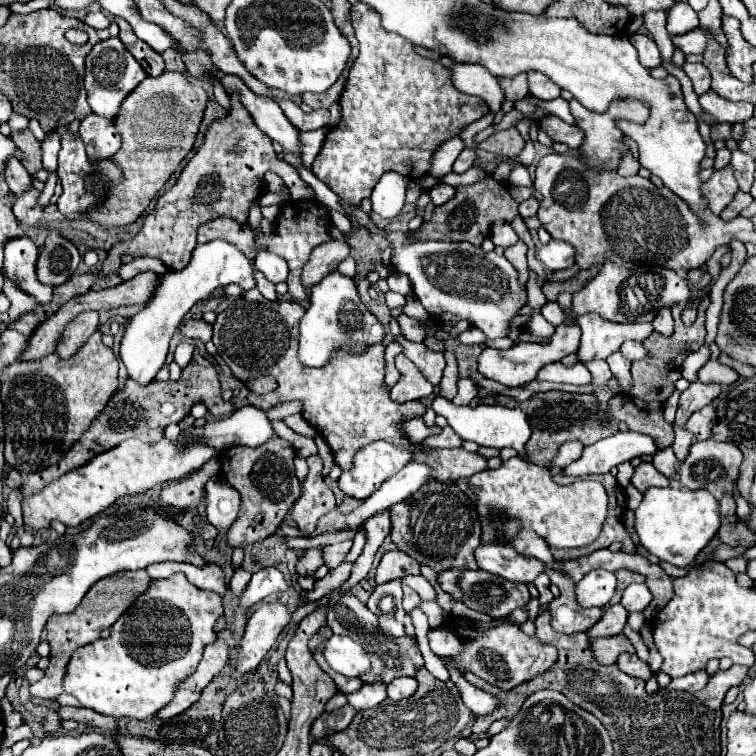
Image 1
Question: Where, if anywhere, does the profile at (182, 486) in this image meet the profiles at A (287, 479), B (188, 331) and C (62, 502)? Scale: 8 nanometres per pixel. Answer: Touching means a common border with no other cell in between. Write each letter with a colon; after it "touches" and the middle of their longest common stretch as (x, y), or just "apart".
A: touches (220, 461)
B: apart
C: touches (192, 472)

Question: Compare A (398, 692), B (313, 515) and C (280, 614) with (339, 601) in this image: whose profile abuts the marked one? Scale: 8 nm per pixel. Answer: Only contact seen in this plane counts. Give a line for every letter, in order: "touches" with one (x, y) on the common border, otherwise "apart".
A: touches (399, 677)
B: apart
C: apart

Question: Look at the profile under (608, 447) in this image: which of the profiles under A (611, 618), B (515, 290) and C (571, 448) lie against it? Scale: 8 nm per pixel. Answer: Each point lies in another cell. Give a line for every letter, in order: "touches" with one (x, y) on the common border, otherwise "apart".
A: apart
B: apart
C: touches (575, 459)

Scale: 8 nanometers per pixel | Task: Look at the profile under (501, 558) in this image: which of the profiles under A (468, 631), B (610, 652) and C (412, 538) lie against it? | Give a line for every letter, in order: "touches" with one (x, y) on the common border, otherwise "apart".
A: apart
B: apart
C: touches (474, 555)

